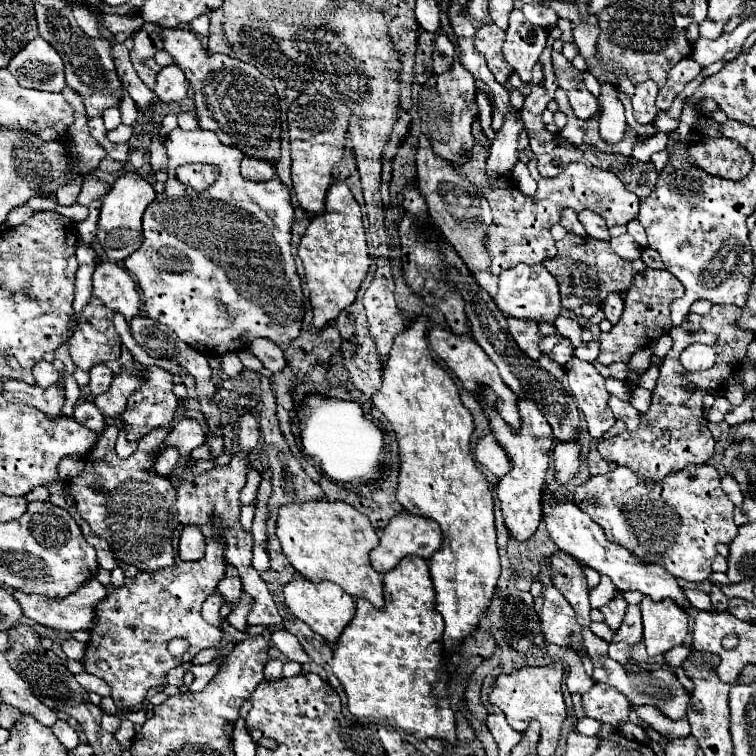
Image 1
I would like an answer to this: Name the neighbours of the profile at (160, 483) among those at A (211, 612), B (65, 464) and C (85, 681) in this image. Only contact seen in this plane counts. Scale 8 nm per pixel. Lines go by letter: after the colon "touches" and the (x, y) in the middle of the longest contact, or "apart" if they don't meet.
A: apart
B: touches (80, 471)
C: apart

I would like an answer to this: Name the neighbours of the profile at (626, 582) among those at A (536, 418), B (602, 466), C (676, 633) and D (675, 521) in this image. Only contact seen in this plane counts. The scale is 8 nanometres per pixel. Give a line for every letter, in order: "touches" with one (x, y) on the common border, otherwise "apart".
A: touches (542, 505)
B: apart
C: touches (664, 599)
D: touches (622, 545)

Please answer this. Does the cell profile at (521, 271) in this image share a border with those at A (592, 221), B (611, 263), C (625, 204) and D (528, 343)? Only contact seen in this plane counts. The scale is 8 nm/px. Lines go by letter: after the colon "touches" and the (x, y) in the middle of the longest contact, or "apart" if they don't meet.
A: apart
B: touches (555, 281)
C: touches (518, 263)
D: touches (522, 319)

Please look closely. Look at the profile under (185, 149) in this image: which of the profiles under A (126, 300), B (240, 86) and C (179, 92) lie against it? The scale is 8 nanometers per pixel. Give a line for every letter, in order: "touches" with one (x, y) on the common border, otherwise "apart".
A: touches (136, 286)
B: touches (224, 142)
C: apart

